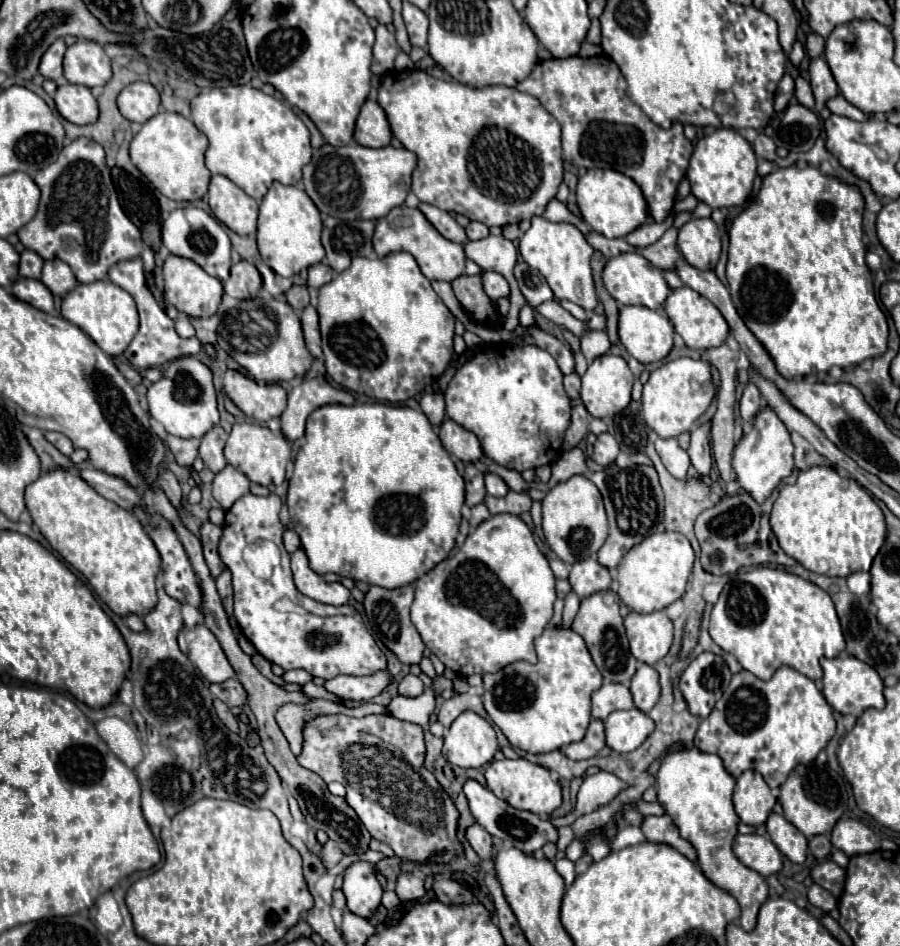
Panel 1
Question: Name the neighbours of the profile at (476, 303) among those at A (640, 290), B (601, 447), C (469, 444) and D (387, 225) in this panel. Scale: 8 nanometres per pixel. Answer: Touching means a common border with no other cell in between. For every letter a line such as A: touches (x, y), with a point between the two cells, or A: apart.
A: apart
B: apart
C: apart
D: touches (457, 277)

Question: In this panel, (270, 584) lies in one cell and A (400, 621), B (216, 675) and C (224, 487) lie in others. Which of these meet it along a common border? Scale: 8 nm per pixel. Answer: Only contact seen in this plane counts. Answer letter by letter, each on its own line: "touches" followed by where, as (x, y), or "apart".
A: touches (373, 634)
B: apart
C: touches (236, 500)

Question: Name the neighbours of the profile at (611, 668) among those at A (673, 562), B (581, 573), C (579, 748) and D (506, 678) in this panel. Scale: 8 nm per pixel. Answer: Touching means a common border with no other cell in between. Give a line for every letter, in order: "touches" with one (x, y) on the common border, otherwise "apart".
A: touches (618, 595)
B: touches (596, 592)
C: apart
D: touches (589, 652)

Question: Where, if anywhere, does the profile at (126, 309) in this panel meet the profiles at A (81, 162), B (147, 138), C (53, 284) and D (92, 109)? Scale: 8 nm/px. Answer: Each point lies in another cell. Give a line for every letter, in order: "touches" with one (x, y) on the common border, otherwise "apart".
A: touches (92, 281)
B: apart
C: touches (70, 290)
D: apart

